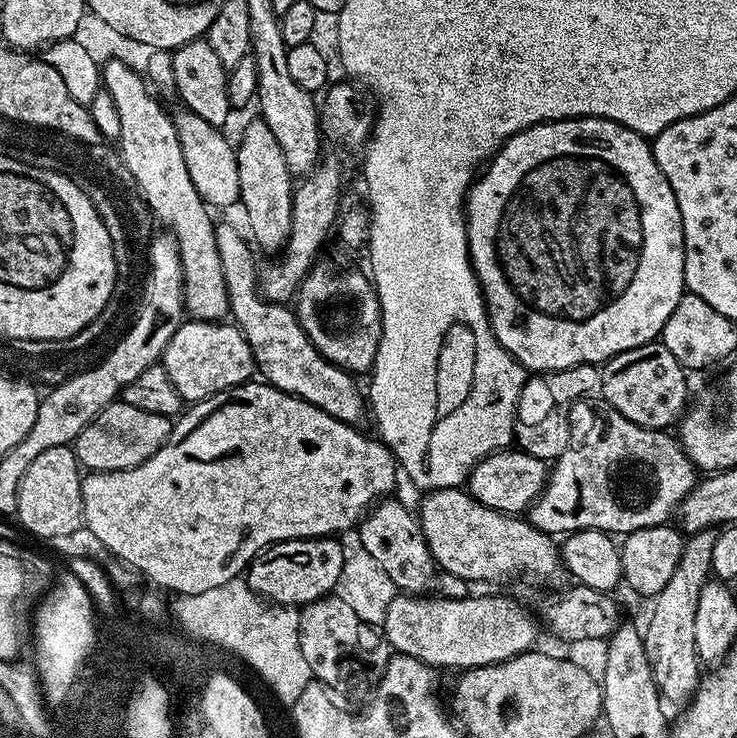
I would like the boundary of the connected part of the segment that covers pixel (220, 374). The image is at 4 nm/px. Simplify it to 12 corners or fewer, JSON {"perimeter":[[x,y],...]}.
{"perimeter":[[185,319],[162,363],[184,402],[257,371],[235,323]]}

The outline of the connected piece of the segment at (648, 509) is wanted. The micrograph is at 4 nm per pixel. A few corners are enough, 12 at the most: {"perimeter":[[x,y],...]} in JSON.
{"perimeter":[[603,398],[526,513],[553,538],[668,524],[698,483],[675,435]]}

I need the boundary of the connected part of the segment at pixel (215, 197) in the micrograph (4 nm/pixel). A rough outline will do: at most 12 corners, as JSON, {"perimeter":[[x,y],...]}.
{"perimeter":[[188,109],[173,115],[191,182],[213,209],[239,203],[235,147]]}

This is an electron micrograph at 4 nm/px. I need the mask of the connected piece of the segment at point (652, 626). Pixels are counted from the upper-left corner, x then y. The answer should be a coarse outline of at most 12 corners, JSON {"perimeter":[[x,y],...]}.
{"perimeter":[[716,528],[685,539],[642,628],[656,689],[687,704],[702,679],[698,594]]}

